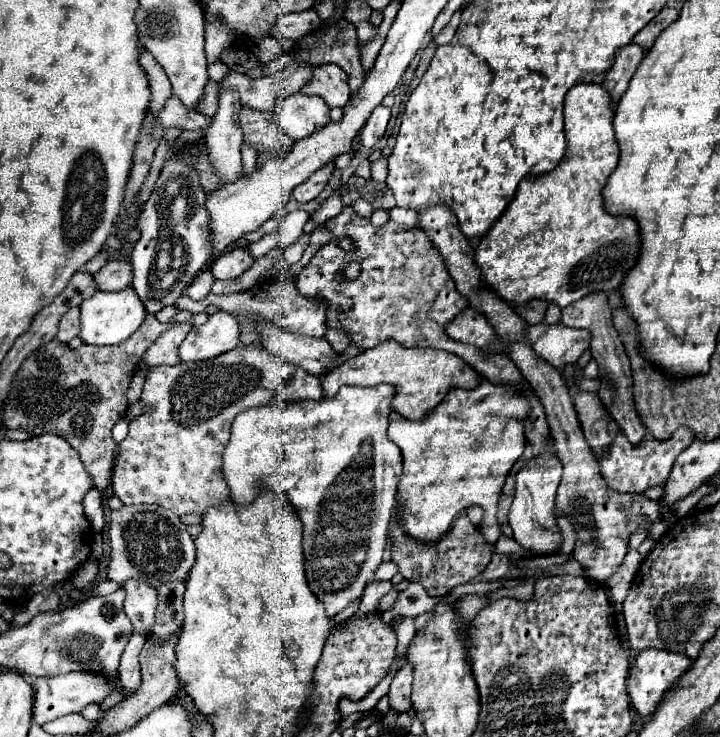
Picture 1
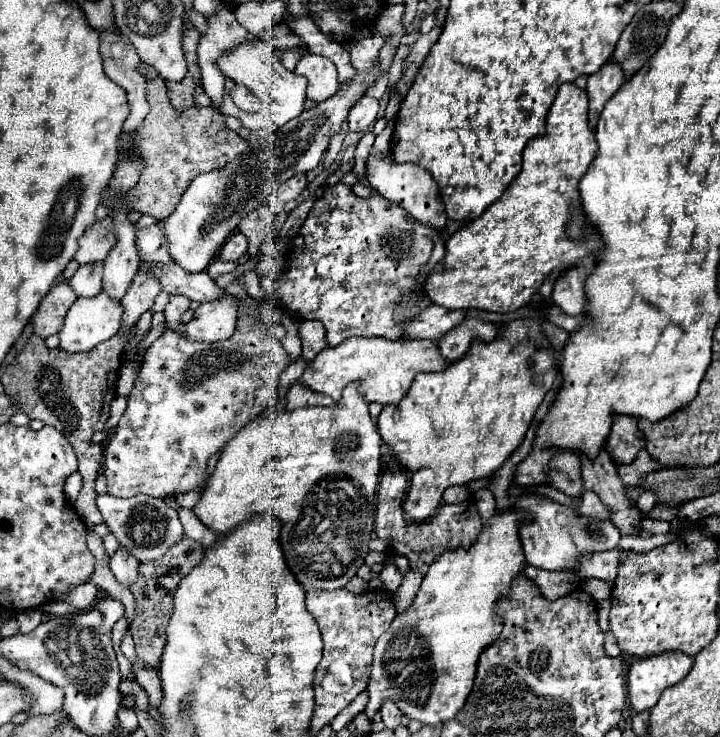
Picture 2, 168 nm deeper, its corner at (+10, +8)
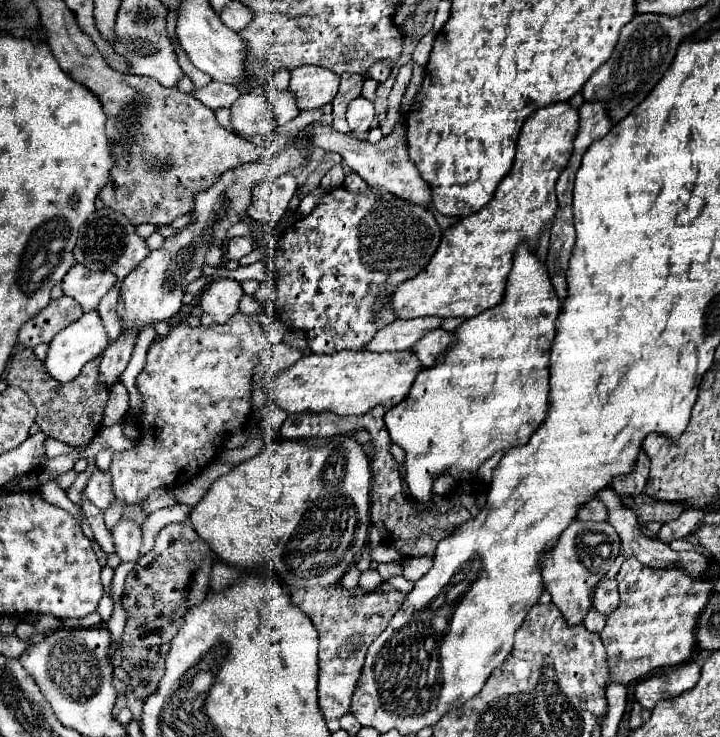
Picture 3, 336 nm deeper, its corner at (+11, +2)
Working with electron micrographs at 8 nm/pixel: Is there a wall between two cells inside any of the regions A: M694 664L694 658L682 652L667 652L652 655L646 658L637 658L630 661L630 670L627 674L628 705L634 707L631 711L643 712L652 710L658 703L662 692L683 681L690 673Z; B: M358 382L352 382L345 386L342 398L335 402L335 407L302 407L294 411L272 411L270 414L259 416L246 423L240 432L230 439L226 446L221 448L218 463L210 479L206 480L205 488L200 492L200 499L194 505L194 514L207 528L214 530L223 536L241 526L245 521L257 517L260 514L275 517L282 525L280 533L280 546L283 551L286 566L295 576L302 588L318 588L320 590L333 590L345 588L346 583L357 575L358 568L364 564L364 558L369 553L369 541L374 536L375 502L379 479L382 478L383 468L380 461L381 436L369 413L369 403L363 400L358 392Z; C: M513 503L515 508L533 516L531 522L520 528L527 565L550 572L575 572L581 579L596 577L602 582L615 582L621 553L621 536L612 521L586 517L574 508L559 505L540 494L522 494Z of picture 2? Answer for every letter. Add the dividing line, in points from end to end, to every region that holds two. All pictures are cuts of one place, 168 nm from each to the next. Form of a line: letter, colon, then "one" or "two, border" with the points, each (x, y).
A: one
B: one
C: two, border (618, 548), (604, 550), (600, 553), (593, 553), (584, 557), (575, 571)

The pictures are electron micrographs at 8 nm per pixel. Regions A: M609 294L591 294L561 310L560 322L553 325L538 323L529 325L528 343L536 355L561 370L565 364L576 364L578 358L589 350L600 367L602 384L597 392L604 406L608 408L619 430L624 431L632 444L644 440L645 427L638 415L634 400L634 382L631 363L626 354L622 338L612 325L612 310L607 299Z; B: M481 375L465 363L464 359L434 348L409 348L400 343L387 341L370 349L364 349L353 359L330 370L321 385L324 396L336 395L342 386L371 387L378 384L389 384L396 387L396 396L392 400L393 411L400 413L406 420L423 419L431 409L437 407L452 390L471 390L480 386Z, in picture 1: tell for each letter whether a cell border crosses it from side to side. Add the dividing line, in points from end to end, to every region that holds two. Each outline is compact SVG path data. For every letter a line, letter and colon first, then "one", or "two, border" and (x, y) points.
A: two, border (560, 322), (568, 326), (586, 328), (591, 335), (589, 349)
B: one

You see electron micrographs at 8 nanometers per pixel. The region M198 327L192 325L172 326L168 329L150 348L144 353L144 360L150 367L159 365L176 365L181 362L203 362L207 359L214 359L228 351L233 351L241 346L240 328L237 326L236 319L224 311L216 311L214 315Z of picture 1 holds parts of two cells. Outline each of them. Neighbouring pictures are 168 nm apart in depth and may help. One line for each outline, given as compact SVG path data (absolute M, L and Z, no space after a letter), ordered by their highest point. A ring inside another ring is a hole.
M221 310L209 316L204 325L190 325L188 335L179 343L177 351L181 362L203 362L241 346L236 319Z
M190 325L172 326L144 353L144 360L150 367L176 365L181 363L177 348L189 333Z

